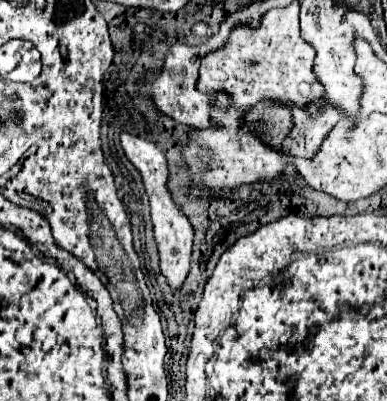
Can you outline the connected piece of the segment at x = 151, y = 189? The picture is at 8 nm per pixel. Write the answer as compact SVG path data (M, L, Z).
M129 134L121 136L121 146L123 146L129 162L141 172L141 178L143 178L143 184L145 184L145 190L149 196L151 218L153 218L153 226L155 226L155 240L157 240L157 248L159 248L159 256L161 256L161 272L163 272L163 276L167 276L167 280L173 288L179 288L189 272L193 226L191 226L189 218L183 214L181 206L173 200L173 196L167 188L167 180L169 180L167 158L153 142L147 142L143 138L135 138Z

